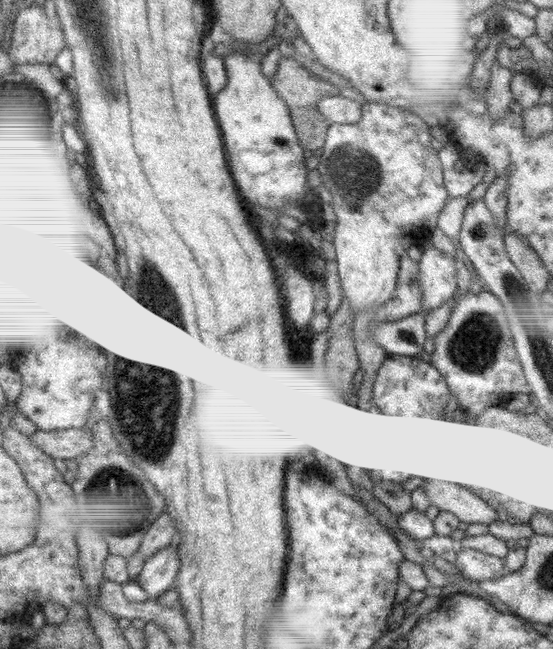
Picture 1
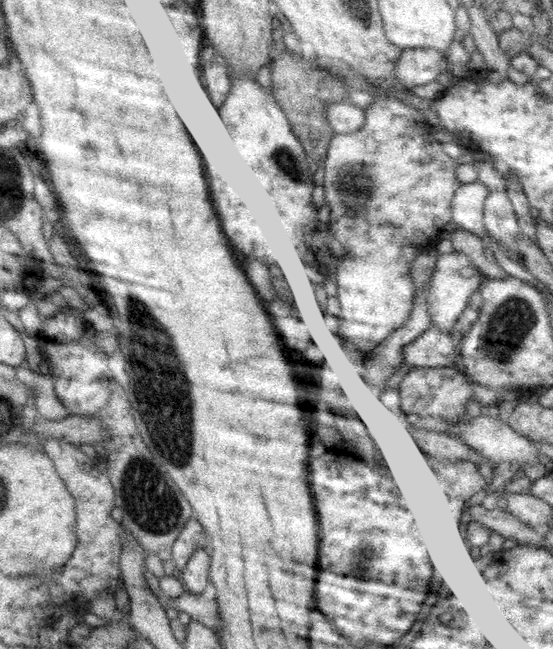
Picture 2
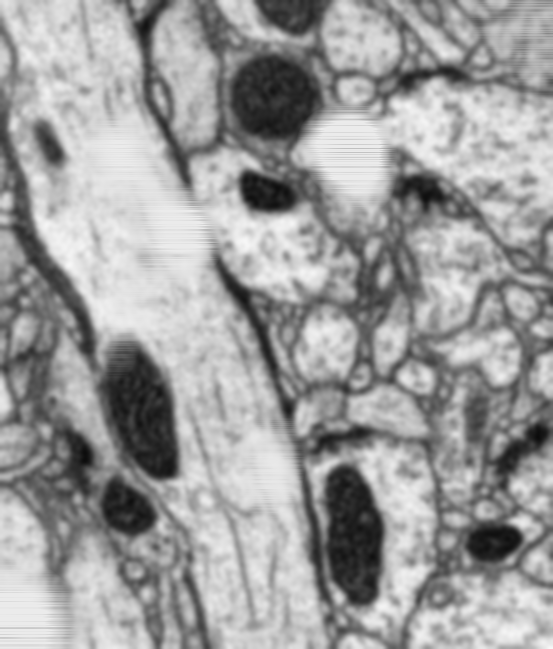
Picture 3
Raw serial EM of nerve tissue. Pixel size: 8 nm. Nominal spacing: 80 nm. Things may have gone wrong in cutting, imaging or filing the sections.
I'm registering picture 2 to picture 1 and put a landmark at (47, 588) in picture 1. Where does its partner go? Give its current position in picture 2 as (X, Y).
(94, 591)

